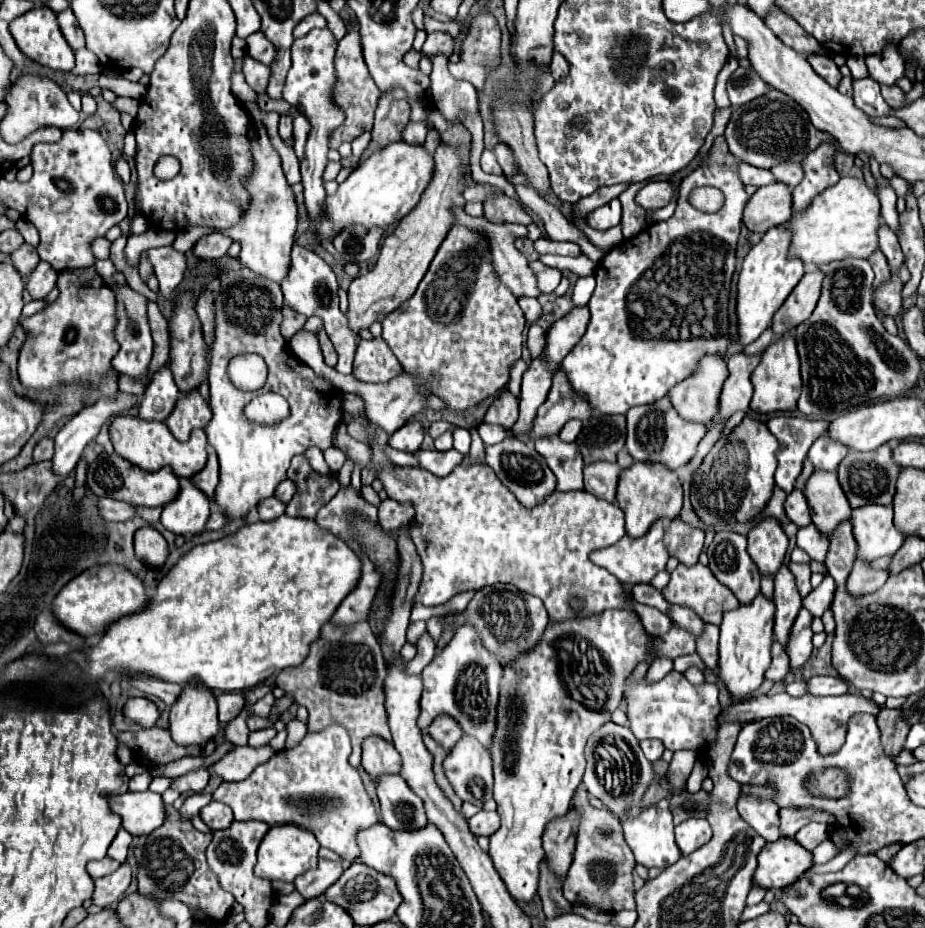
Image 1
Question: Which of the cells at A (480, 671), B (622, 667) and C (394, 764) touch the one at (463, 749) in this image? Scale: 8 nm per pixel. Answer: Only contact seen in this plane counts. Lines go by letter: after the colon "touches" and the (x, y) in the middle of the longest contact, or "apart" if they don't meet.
A: touches (478, 741)
B: touches (492, 774)
C: apart

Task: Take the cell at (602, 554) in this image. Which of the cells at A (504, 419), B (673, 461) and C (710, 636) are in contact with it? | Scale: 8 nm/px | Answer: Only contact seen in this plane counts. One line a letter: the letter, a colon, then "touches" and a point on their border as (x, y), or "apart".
A: apart
B: apart
C: apart

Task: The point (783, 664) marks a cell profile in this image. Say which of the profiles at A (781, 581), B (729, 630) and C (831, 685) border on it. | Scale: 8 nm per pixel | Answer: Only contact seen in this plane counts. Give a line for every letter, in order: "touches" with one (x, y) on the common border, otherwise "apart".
A: touches (780, 644)
B: touches (770, 660)
C: apart

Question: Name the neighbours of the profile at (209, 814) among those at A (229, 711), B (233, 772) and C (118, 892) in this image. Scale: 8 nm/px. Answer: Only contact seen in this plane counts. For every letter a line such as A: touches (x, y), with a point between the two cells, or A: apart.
A: apart
B: apart
C: apart

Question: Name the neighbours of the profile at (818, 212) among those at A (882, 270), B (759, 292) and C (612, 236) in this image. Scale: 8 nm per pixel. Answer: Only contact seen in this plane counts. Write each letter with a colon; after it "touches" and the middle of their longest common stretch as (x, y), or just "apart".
A: touches (871, 253)
B: touches (789, 249)
C: apart

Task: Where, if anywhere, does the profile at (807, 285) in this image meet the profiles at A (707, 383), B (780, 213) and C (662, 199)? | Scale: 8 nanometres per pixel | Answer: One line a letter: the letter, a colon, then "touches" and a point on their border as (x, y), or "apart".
A: apart
B: apart
C: apart

